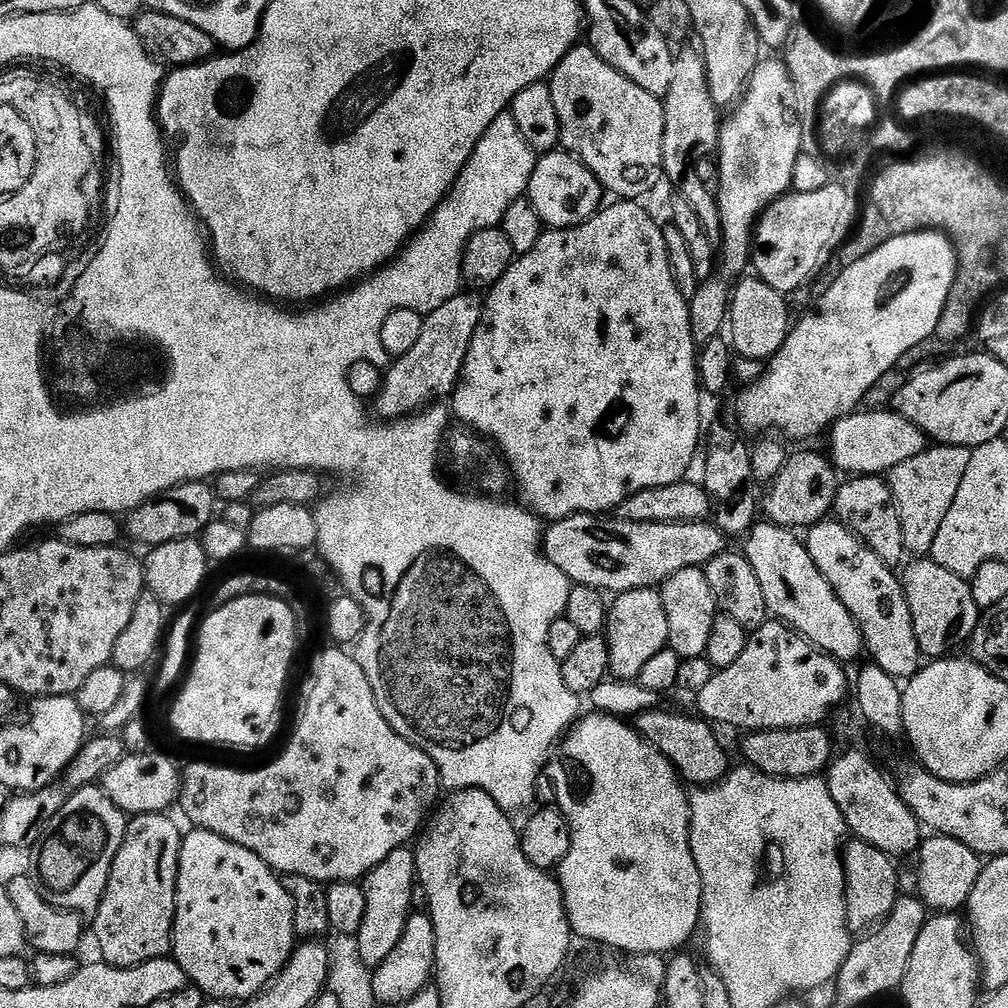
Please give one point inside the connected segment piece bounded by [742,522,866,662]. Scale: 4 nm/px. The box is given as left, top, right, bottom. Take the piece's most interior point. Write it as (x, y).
(796, 594)

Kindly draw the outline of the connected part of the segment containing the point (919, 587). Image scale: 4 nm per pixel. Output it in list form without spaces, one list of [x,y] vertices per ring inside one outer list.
[[[916,558],[902,572],[904,593],[914,622],[920,655],[924,658],[944,658],[955,648],[963,649],[978,626],[982,609],[974,602],[972,585],[957,574],[938,566],[930,558]]]

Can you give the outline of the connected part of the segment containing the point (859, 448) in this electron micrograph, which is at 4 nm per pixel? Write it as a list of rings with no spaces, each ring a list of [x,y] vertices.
[[[888,408],[875,410],[862,410],[844,416],[836,424],[832,425],[828,432],[830,438],[830,459],[839,471],[849,475],[885,475],[902,463],[916,458],[918,454],[927,451],[928,439],[920,428],[914,426],[899,411]]]

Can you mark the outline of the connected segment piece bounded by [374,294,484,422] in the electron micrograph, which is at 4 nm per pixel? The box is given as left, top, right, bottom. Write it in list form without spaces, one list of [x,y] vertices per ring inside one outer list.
[[[457,294],[442,302],[438,310],[427,313],[424,316],[422,334],[414,345],[414,350],[393,359],[388,365],[382,376],[382,387],[374,400],[376,412],[380,415],[377,417],[381,421],[403,420],[405,416],[411,416],[451,397],[484,309],[479,295],[464,295]]]

